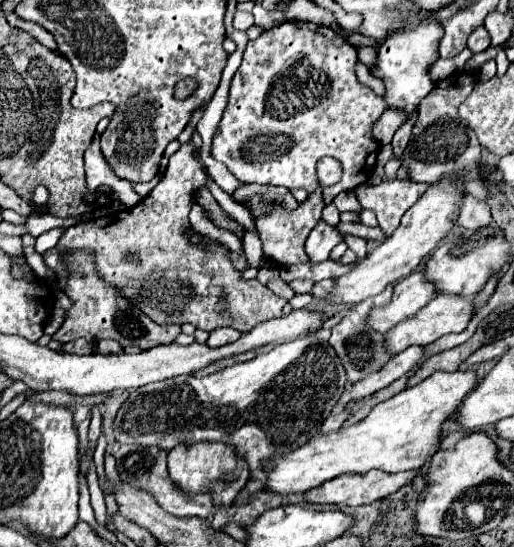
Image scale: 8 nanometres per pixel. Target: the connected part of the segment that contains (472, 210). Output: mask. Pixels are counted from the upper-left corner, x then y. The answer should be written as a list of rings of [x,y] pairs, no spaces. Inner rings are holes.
[[[465,192],[463,196],[463,204],[461,204],[461,210],[459,210],[459,216],[457,216],[457,222],[459,226],[463,226],[465,230],[469,232],[475,232],[479,228],[485,228],[493,222],[493,216],[491,216],[491,210],[485,202],[473,198],[471,194]]]

